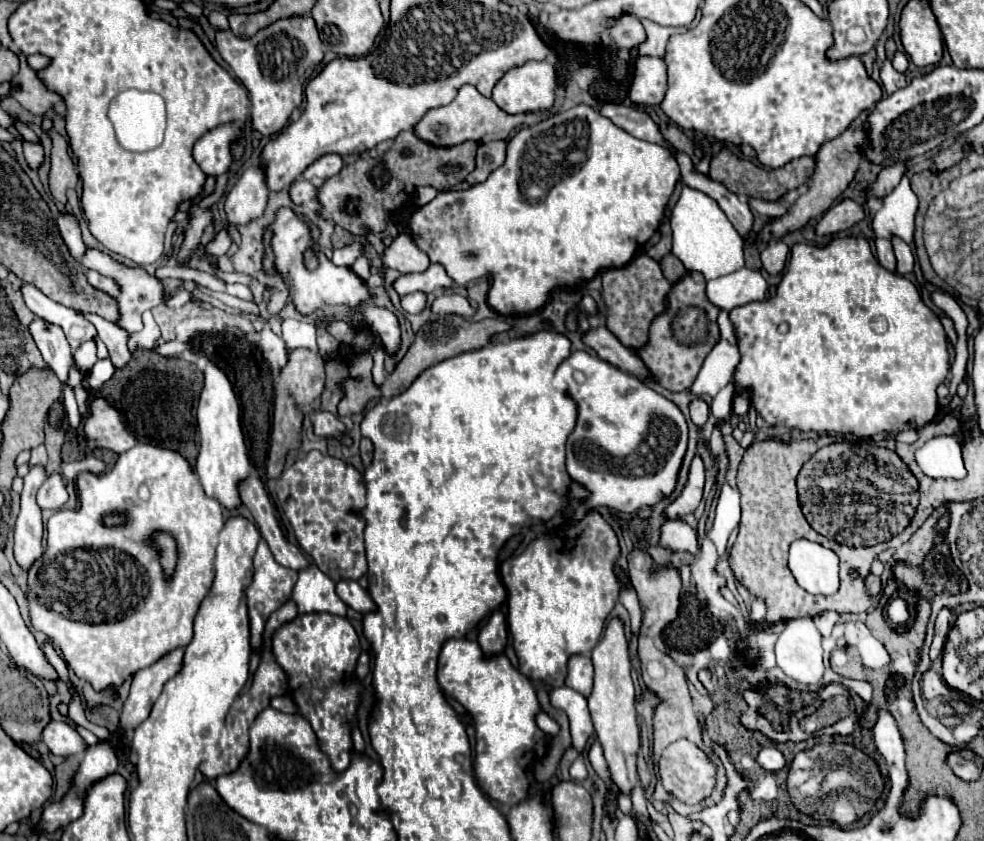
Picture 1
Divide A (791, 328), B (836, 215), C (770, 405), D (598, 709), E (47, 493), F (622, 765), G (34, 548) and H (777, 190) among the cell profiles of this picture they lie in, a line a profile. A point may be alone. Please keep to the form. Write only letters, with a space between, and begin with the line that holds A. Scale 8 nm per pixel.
A C
B
D F
E
G
H

